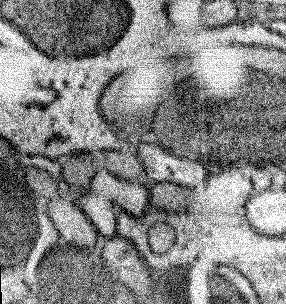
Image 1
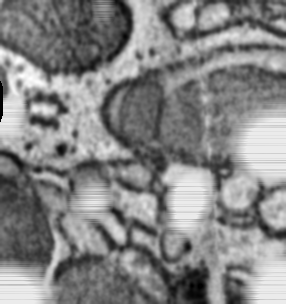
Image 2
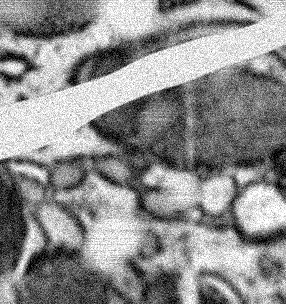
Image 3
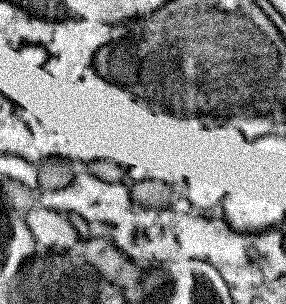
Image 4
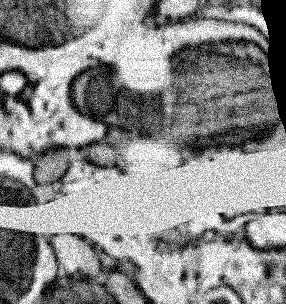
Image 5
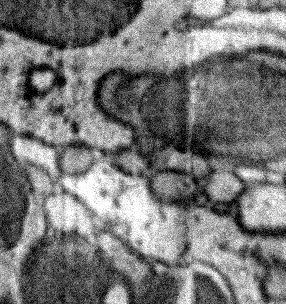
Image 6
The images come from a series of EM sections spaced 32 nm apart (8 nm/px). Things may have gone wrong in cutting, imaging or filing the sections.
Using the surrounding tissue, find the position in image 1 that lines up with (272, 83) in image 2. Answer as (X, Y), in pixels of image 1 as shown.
(271, 85)

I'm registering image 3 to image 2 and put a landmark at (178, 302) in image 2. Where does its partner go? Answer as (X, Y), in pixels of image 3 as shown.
(149, 300)

